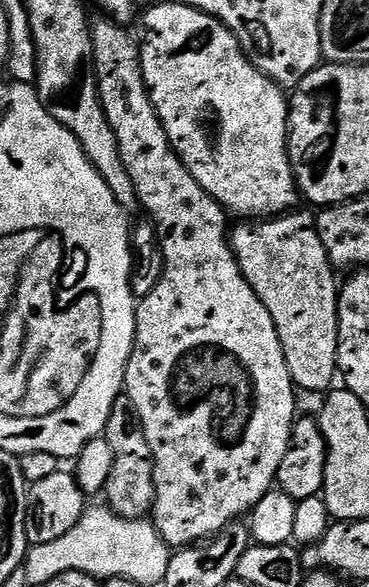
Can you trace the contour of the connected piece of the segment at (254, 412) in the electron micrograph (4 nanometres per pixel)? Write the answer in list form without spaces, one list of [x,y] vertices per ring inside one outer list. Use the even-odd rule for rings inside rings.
[[[111,20],[93,21],[92,27],[92,56],[91,65],[96,66],[94,81],[100,89],[100,103],[104,109],[106,120],[110,128],[114,128],[114,136],[118,140],[118,152],[122,152],[122,164],[126,166],[126,172],[130,174],[130,181],[134,184],[134,192],[138,194],[138,200],[143,213],[150,219],[156,228],[156,235],[160,237],[160,247],[164,257],[164,271],[154,284],[154,292],[150,296],[139,299],[136,307],[136,339],[130,352],[130,360],[126,364],[124,373],[123,393],[130,399],[136,409],[136,415],[140,421],[142,432],[146,436],[146,444],[150,444],[152,453],[152,467],[154,468],[154,504],[150,515],[151,521],[156,523],[156,530],[162,536],[162,540],[170,548],[183,548],[194,546],[206,538],[213,538],[220,530],[225,530],[237,520],[251,514],[252,509],[266,496],[269,490],[277,485],[276,477],[278,468],[282,468],[282,460],[288,451],[288,445],[292,439],[292,426],[298,417],[296,411],[297,387],[292,384],[290,368],[286,368],[286,356],[282,352],[282,344],[278,340],[278,328],[274,328],[274,320],[270,320],[270,312],[266,312],[266,304],[258,300],[254,288],[242,276],[238,260],[232,251],[230,241],[230,221],[220,203],[215,202],[209,194],[190,176],[190,172],[182,164],[182,160],[176,155],[176,149],[170,144],[166,136],[166,128],[162,128],[162,120],[158,120],[158,112],[148,95],[148,89],[144,83],[144,73],[140,67],[140,48],[135,37],[127,34],[123,25]]]

